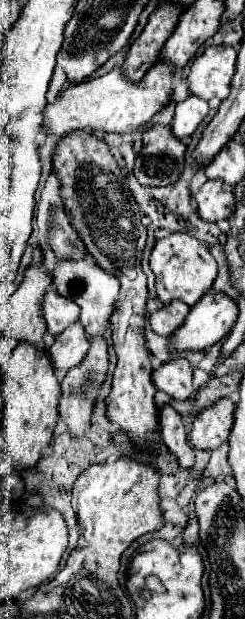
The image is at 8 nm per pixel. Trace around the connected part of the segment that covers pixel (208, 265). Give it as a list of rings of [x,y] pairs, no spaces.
[[[175,232],[167,238],[157,240],[151,252],[149,268],[155,274],[155,292],[163,304],[169,304],[169,300],[175,298],[183,300],[187,306],[197,304],[199,298],[211,290],[217,276],[217,264],[215,258],[209,254],[207,246],[185,232]]]

